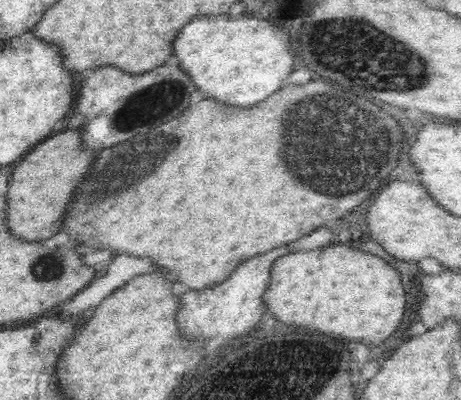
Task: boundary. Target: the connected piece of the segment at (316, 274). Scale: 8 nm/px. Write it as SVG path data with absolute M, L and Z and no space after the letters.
M340 243L322 250L298 251L278 258L270 270L270 284L262 297L266 310L284 324L298 324L324 334L342 334L348 340L360 340L364 344L380 344L394 334L402 324L408 302L400 272L396 268L392 268L380 256Z

